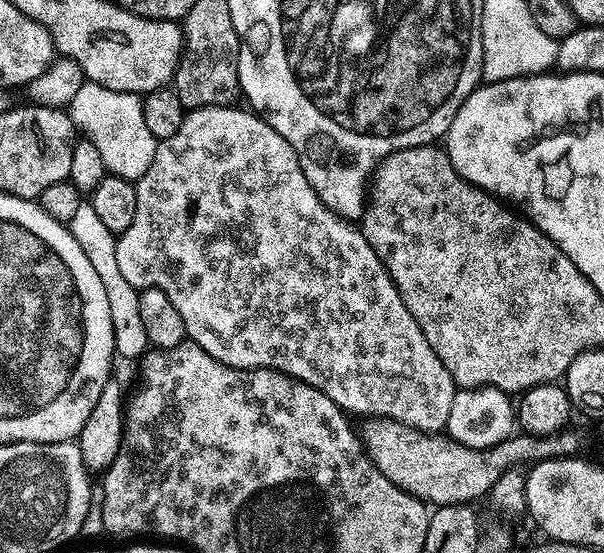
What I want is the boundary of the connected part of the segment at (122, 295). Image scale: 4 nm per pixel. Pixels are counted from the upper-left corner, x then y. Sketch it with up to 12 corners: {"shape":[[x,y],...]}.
{"shape":[[83,203],[68,228],[88,255],[119,358],[147,352],[139,290],[116,264],[117,236]]}

